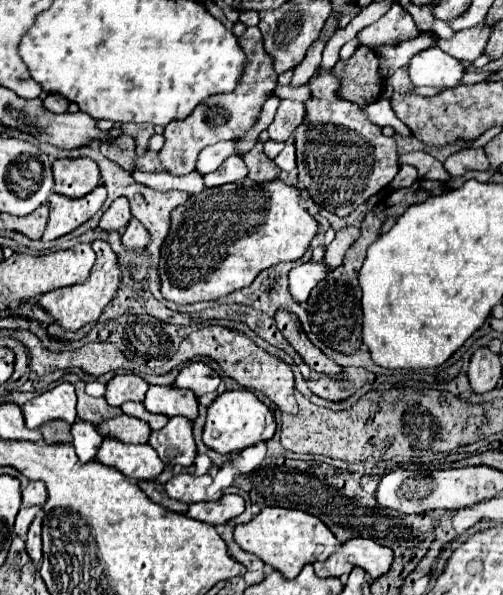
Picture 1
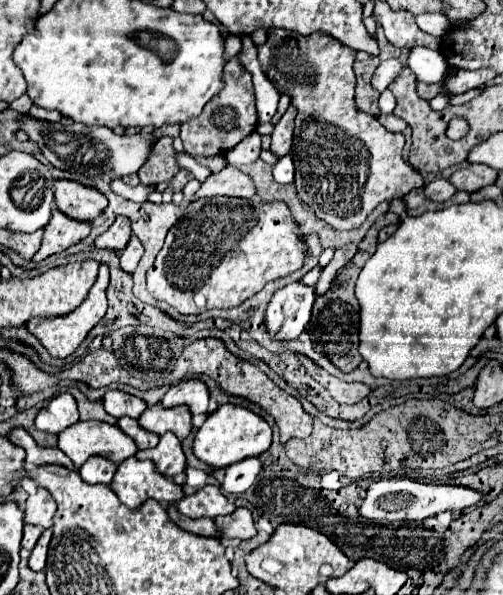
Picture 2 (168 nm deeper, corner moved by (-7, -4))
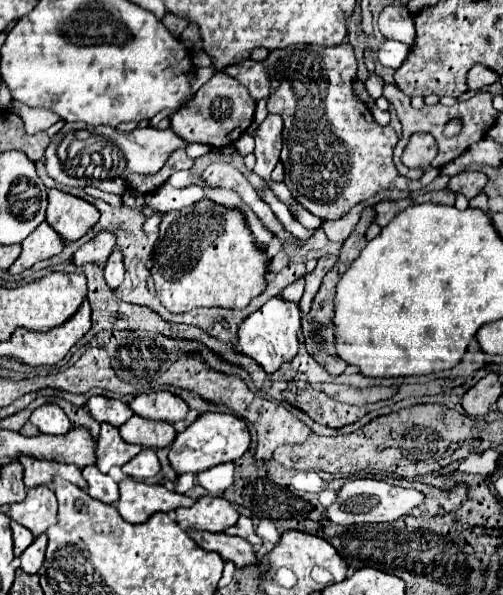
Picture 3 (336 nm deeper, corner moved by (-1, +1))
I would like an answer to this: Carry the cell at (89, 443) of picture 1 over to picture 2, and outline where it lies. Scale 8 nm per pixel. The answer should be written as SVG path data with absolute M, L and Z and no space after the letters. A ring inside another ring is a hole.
M92 456L82 468L80 468L80 476L84 482L88 484L110 484L110 480L114 478L114 466L110 460L106 460L104 456Z

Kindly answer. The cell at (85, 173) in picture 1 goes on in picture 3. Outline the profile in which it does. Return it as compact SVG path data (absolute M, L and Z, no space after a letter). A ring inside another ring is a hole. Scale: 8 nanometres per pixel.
M58 189L48 191L46 221L58 231L66 243L80 239L100 217L100 211L86 199L62 193Z

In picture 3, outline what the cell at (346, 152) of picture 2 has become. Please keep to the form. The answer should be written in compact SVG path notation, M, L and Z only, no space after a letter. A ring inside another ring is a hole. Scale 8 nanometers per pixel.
M342 43L336 47L316 47L316 45L292 45L286 49L274 49L268 53L264 61L246 59L226 69L228 75L240 79L240 83L248 85L252 99L266 99L268 111L278 113L284 119L284 147L282 147L282 163L284 163L284 183L292 191L292 195L316 217L322 221L334 221L344 217L352 207L362 203L364 199L376 195L384 189L398 191L418 191L426 187L440 171L428 173L420 181L402 177L392 163L392 149L398 143L394 129L380 127L370 109L364 107L352 95L352 79L356 77L356 59L350 43ZM272 81L278 81L278 87L272 91Z

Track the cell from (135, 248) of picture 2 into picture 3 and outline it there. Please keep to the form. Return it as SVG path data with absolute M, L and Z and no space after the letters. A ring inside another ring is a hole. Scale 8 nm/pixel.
M118 247L112 251L112 255L106 261L104 279L112 289L116 289L124 281L124 257L122 257L122 251Z

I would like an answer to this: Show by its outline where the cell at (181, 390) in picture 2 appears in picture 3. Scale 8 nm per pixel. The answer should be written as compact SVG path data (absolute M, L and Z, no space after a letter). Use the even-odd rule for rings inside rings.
M152 391L152 393L142 393L138 395L132 403L132 411L136 415L142 415L146 419L164 419L164 421L180 421L186 419L188 415L188 403L170 393L170 391Z

